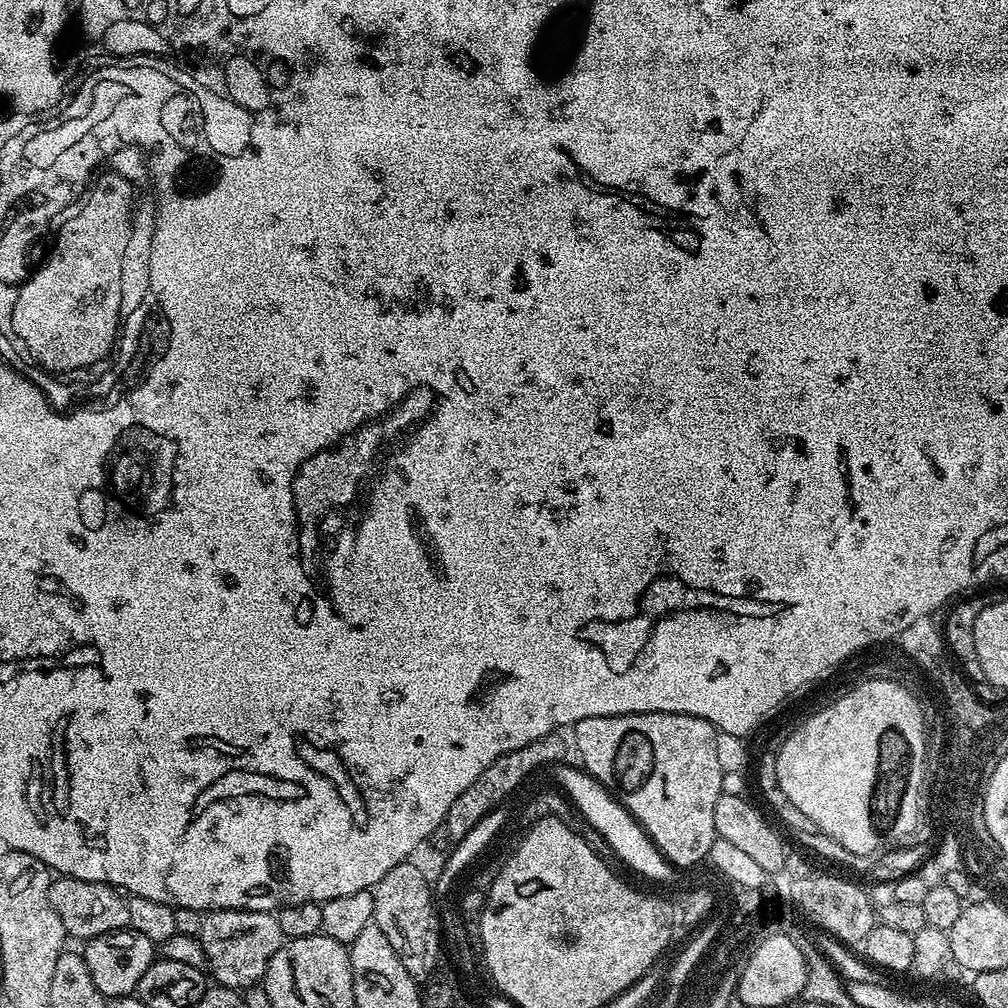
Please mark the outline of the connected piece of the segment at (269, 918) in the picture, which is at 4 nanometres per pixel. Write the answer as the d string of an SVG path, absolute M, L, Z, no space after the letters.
M220 908L207 913L198 939L211 979L221 988L237 990L257 987L263 981L270 958L278 954L285 942L273 913L251 912L245 908Z

